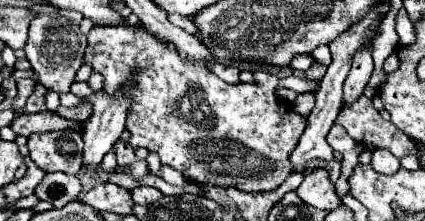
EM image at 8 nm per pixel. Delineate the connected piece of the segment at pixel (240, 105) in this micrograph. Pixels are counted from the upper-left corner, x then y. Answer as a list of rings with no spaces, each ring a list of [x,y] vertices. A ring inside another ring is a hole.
[[[138,24],[136,32],[92,28],[84,62],[92,66],[92,72],[104,76],[102,92],[110,96],[122,90],[128,78],[134,78],[134,84],[128,86],[130,108],[126,116],[130,146],[158,154],[162,164],[180,170],[196,184],[230,186],[240,192],[272,192],[292,174],[288,156],[306,124],[294,110],[284,110],[284,102],[274,94],[276,88],[306,85],[306,89],[316,91],[321,82],[293,75],[280,79],[258,72],[256,84],[224,84],[210,70],[180,62],[168,44],[160,44]]]

